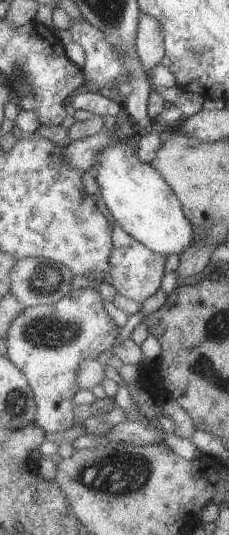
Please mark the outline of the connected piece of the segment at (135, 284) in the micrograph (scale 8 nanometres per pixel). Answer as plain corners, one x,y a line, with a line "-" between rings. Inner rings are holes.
117,222
111,224
112,253
109,259
109,268
105,275
111,276
113,288
127,298
142,303
146,298
153,296
161,289
161,278
165,274
165,255
153,252
138,240
135,240

